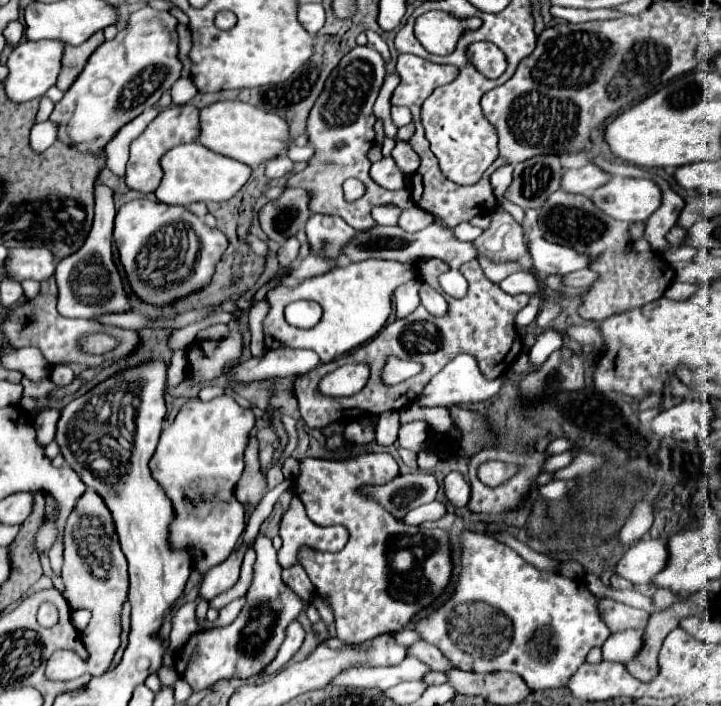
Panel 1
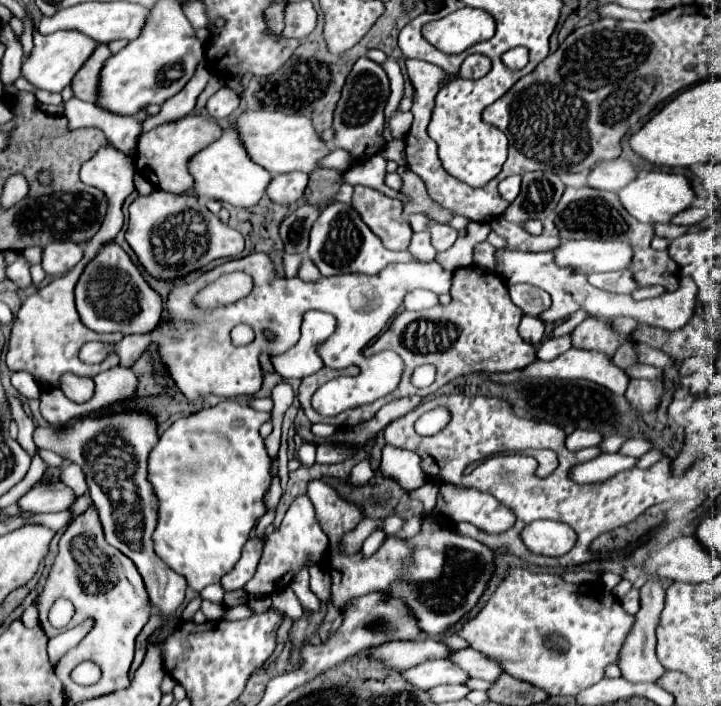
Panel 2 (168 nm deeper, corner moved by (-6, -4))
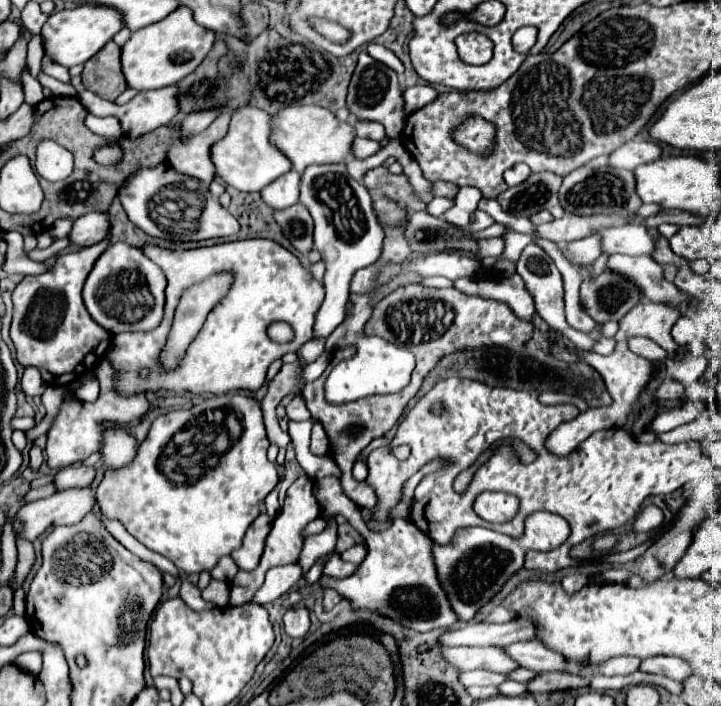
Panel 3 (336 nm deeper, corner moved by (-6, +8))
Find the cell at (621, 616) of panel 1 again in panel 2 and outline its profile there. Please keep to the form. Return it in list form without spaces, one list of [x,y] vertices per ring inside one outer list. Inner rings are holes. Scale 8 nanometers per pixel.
[[[629,590],[629,594],[625,596],[625,602],[623,602],[623,608],[629,612],[629,614],[637,614],[639,610],[639,590]]]

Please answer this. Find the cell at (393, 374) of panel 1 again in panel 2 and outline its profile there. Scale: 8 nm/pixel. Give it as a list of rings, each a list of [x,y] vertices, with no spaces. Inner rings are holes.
[[[423,364],[421,368],[415,368],[415,372],[411,374],[411,384],[415,384],[417,388],[425,388],[435,380],[435,368],[431,368],[431,364]]]

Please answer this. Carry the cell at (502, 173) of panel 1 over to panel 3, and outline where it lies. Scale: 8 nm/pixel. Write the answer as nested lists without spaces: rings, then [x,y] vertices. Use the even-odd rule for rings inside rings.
[[[517,164],[505,172],[505,182],[507,182],[507,186],[517,186],[517,184],[525,182],[529,178],[529,174],[531,174],[531,170],[527,164]]]

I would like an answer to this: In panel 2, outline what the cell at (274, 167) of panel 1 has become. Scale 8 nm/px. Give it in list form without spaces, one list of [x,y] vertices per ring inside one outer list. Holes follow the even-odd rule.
[[[287,172],[273,176],[271,184],[267,186],[267,196],[277,204],[291,204],[303,196],[307,180],[309,176],[303,172]]]

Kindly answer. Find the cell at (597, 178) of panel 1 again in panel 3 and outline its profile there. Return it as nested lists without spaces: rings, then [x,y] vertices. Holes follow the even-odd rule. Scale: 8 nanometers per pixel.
[[[635,138],[629,140],[627,144],[623,144],[621,148],[617,148],[611,156],[609,156],[609,164],[613,168],[627,168],[627,170],[635,170],[637,166],[645,164],[645,162],[653,162],[661,156],[663,148],[659,142],[649,142],[643,138]]]

